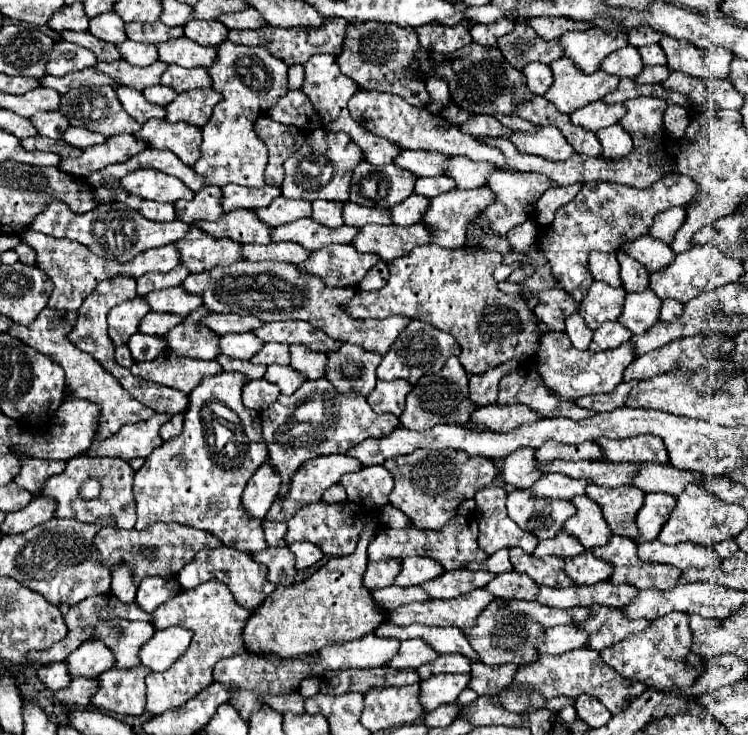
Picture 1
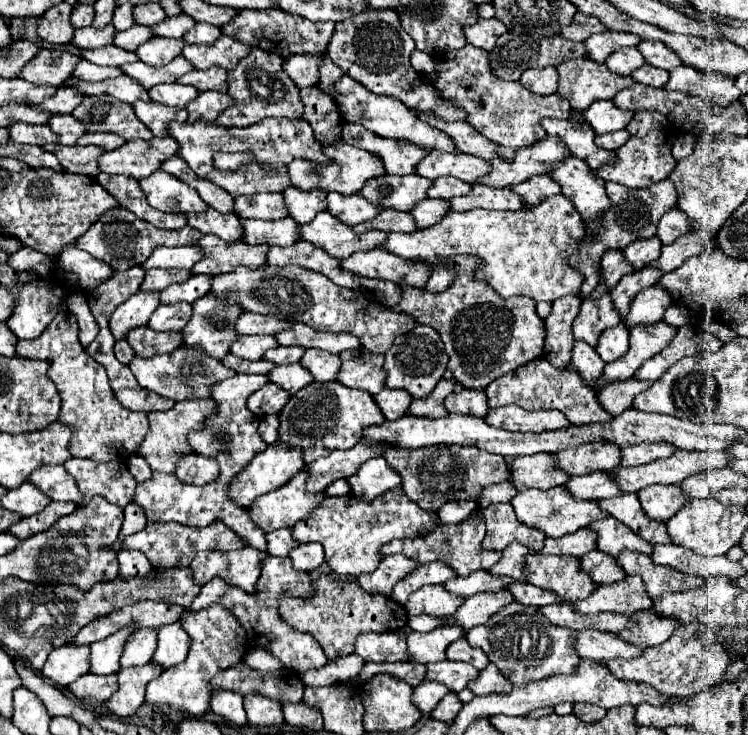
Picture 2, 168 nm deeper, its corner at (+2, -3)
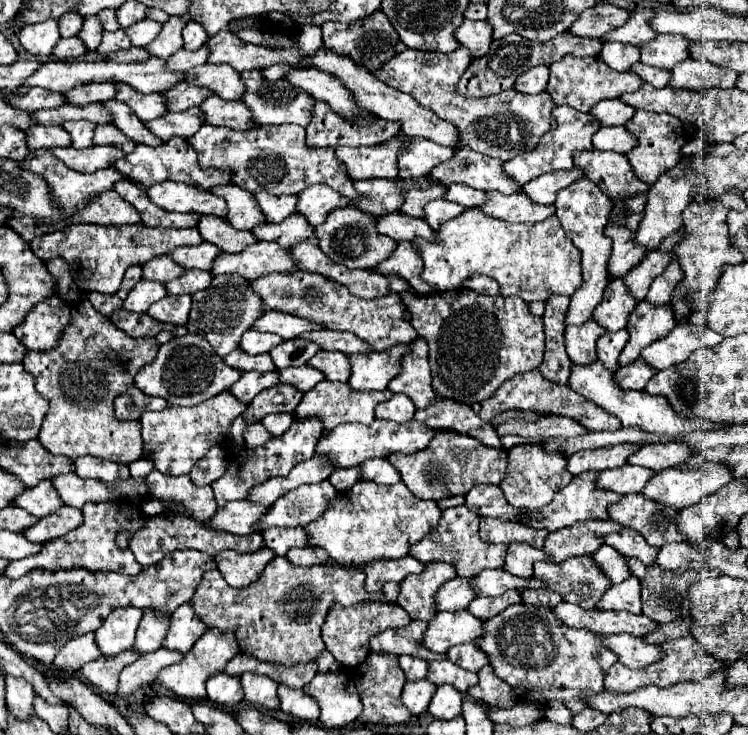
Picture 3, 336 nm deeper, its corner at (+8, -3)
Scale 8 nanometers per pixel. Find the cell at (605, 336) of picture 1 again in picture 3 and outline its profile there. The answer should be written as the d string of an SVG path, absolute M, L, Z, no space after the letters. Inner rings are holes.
M627 330L605 332L597 340L597 356L599 356L599 362L609 372L615 372L619 368L619 354L621 354L623 346L627 344L627 340L629 340L629 332Z

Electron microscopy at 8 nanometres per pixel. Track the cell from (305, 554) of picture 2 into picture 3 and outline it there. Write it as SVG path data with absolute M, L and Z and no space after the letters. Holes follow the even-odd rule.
M293 548L287 552L287 560L295 566L315 566L315 564L325 564L329 560L327 552L321 548Z

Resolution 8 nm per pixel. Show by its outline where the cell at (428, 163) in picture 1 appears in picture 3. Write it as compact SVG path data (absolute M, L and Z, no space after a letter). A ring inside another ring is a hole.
M465 148L457 150L447 164L439 164L439 168L431 172L431 178L439 180L445 186L453 182L461 182L471 188L479 188L487 192L489 190L497 190L501 194L521 192L521 186L515 180L511 180L511 176L503 170L501 160L467 152Z

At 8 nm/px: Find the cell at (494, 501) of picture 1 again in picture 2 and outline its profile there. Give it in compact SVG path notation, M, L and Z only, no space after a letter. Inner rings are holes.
M509 502L491 504L489 508L483 508L481 512L487 524L487 532L481 542L485 550L503 550L511 542L519 542L527 546L531 552L539 552L543 548L545 534L541 530L521 524Z

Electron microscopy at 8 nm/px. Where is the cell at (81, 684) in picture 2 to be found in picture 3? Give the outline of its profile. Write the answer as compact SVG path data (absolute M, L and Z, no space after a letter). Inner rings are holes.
M135 648L123 650L117 656L101 656L89 664L85 664L81 668L81 676L95 686L97 690L105 692L105 694L115 694L117 692L117 684L119 684L119 674L121 670L135 662L141 656L141 652L137 652Z

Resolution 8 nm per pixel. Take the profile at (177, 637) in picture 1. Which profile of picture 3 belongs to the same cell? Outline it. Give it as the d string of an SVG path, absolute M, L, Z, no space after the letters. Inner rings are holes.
M187 602L173 612L171 626L169 626L169 632L165 636L163 646L169 650L179 650L185 654L199 640L199 636L207 630L209 630L209 626L203 624L203 620L195 614L191 602Z

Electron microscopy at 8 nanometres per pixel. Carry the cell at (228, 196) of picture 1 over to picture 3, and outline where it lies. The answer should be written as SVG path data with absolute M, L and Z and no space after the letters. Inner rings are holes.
M257 192L257 202L267 222L283 222L287 216L297 212L295 196L275 196L269 192Z

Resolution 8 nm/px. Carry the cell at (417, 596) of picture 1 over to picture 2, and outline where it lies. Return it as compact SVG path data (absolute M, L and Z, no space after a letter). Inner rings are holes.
M441 584L437 586L423 586L415 590L409 600L405 602L405 610L409 616L415 614L431 614L431 616L449 616L461 606L461 596L449 596Z

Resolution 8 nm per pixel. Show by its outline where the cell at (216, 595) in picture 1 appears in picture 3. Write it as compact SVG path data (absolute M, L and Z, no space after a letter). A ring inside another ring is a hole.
M211 628L209 632L205 632L195 642L195 646L185 654L185 658L179 664L173 664L173 666L163 668L159 672L159 676L157 676L157 682L163 684L165 688L173 690L179 698L201 700L201 698L205 698L205 682L207 682L207 678L213 676L215 672L221 672L225 668L225 664L235 654L239 654L239 644L235 640L235 634L233 632L219 632L219 630Z

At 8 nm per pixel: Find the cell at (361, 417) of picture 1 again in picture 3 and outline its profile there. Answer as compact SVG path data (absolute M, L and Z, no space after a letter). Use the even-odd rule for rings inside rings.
M323 380L319 382L313 390L305 392L299 408L295 410L295 418L319 418L325 426L325 430L335 428L337 424L343 422L363 422L363 424L371 424L371 420L375 420L373 410L381 400L389 400L393 396L391 390L383 390L383 392L357 392L353 390L349 384L343 382L329 382Z

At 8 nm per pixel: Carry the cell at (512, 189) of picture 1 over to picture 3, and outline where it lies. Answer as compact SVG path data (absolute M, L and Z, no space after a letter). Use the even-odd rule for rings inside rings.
M573 168L573 170L563 170L563 172L549 172L545 176L539 176L535 180L531 180L529 184L523 186L523 192L535 200L537 204L553 204L555 196L559 190L567 188L569 184L581 180L585 176L585 172L581 168Z

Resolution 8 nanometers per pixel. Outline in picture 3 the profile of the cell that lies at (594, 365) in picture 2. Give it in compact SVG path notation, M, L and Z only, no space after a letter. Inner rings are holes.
M589 364L587 368L579 368L579 366L573 366L571 368L571 380L569 380L569 386L581 394L585 400L589 402L595 402L597 406L601 406L603 410L615 414L623 426L639 426L641 430L645 432L653 432L653 434L667 434L667 436L687 436L691 432L697 432L697 430L721 430L721 428L727 428L731 424L721 424L721 422L711 422L711 420L705 420L705 418L697 418L697 416L691 416L691 418L685 418L681 414L677 414L671 404L663 398L663 396L653 396L653 394L647 394L647 392L629 392L629 390L623 390L619 388L615 382L613 382L613 374L603 368L603 364Z

